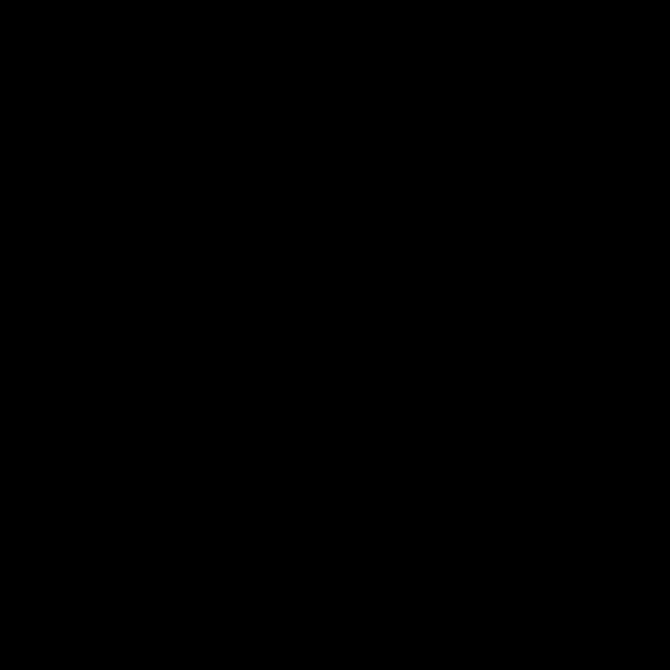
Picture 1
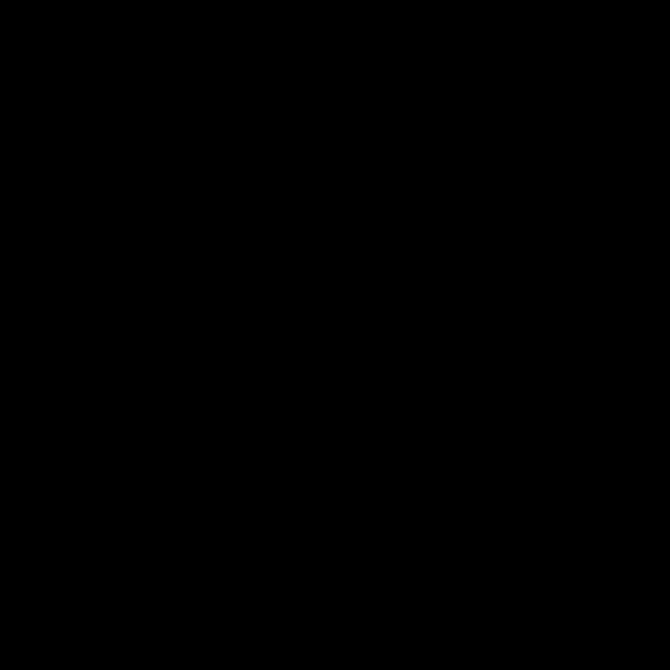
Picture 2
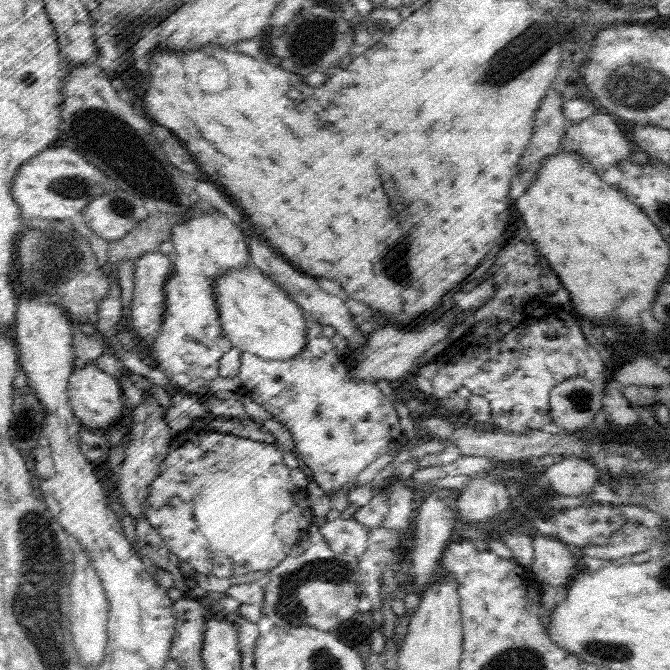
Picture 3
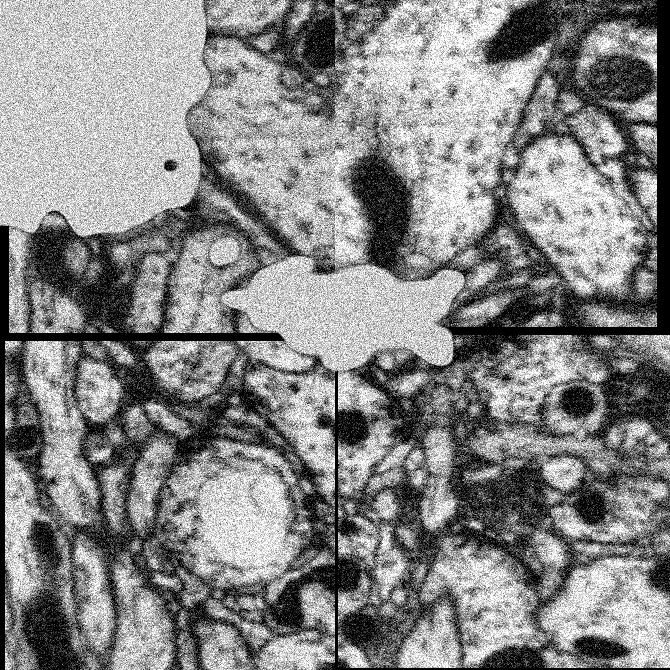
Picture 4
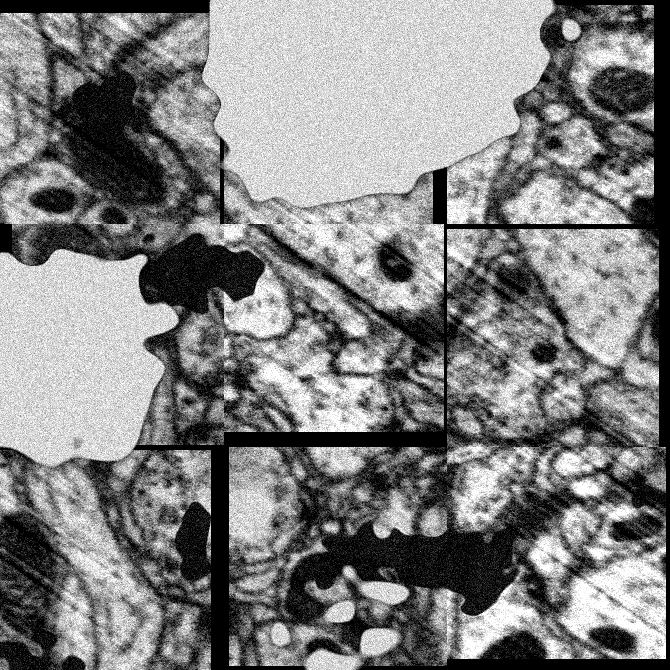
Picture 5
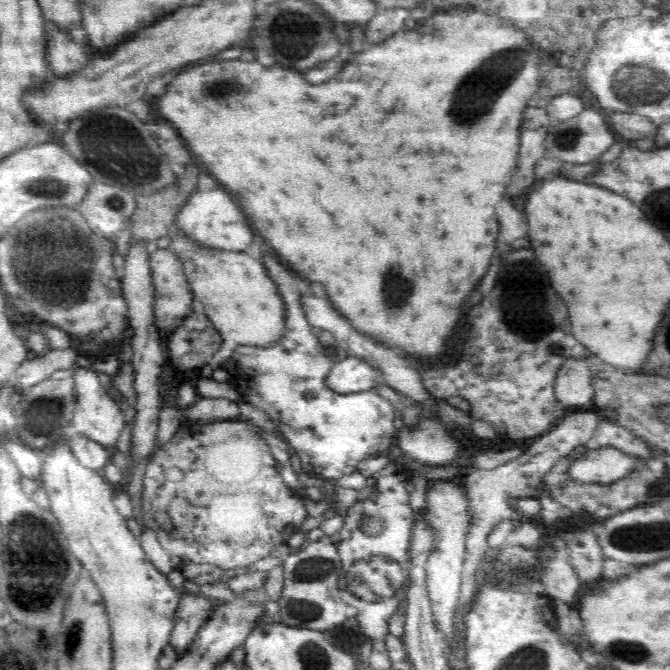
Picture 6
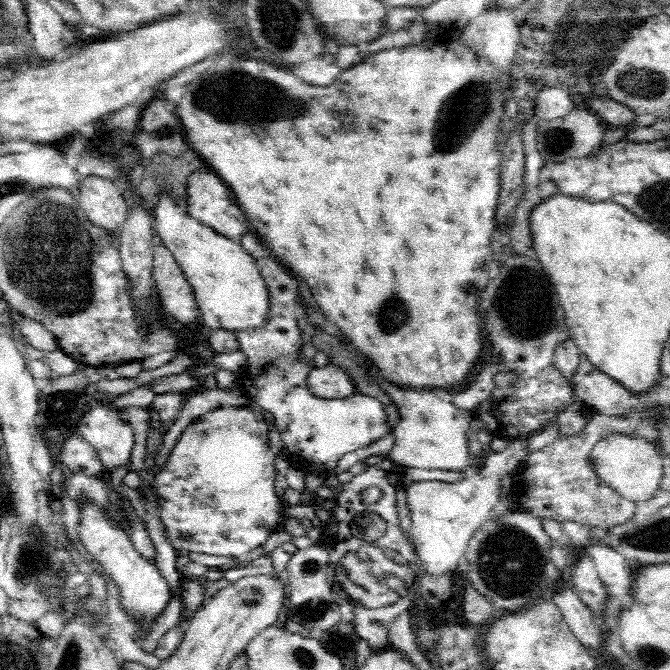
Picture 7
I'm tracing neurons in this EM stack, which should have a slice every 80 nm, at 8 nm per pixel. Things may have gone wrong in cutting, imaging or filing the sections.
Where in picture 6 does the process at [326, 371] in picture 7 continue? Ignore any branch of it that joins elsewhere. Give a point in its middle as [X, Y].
[352, 375]

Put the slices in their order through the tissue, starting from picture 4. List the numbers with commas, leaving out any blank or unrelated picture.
4, 3, 5, 6, 7

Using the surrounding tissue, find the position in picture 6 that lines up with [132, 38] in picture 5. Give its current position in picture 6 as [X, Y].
[136, 26]

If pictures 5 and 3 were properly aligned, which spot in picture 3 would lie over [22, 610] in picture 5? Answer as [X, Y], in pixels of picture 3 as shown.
[34, 607]

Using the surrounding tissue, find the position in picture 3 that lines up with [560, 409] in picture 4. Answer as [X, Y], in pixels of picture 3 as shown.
[558, 411]

